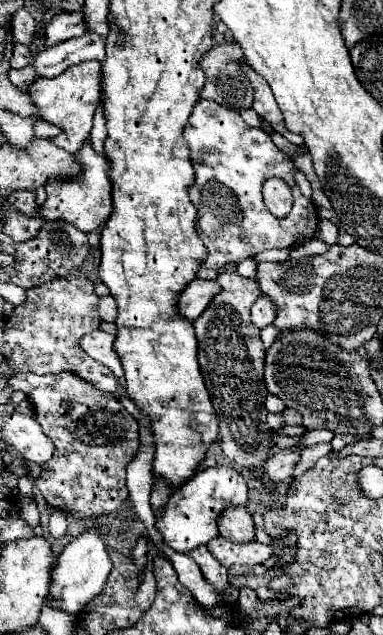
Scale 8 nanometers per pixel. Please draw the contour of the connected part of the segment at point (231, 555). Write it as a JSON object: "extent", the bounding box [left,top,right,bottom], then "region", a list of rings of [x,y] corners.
{"extent":[207,536,273,568],"region":[[[221,536],[213,538],[207,544],[207,548],[225,568],[231,568],[231,566],[257,566],[257,564],[263,564],[273,554],[273,546],[265,546],[261,542],[235,544],[235,542],[229,542]]]}

